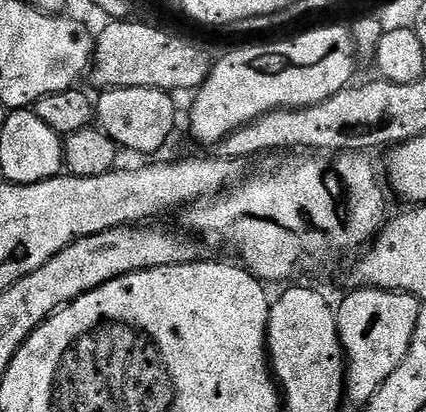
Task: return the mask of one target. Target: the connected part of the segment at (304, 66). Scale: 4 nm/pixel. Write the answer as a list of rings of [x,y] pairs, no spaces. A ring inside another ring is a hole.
[[[348,26],[317,27],[282,43],[237,47],[218,63],[216,60],[203,86],[196,88],[189,127],[199,142],[216,145],[231,132],[272,111],[319,105],[354,82],[353,59],[355,48]]]

